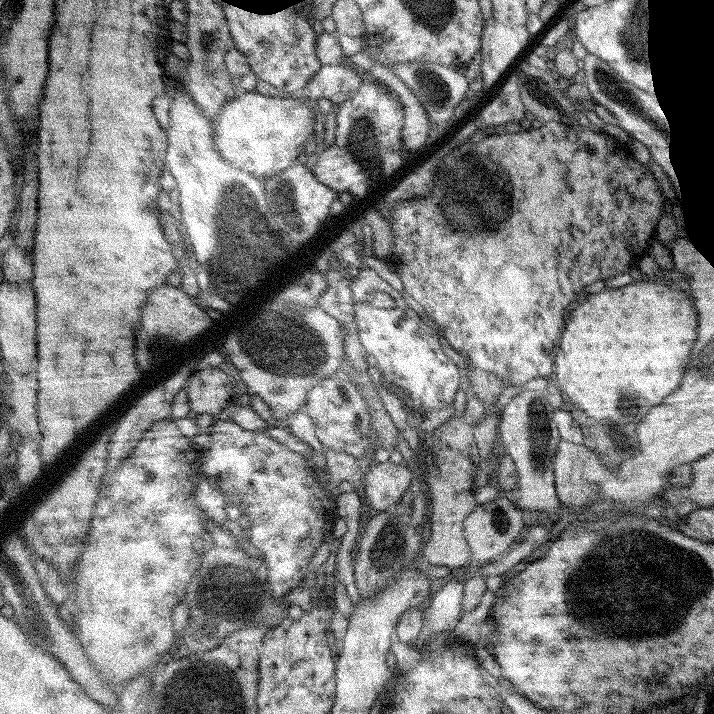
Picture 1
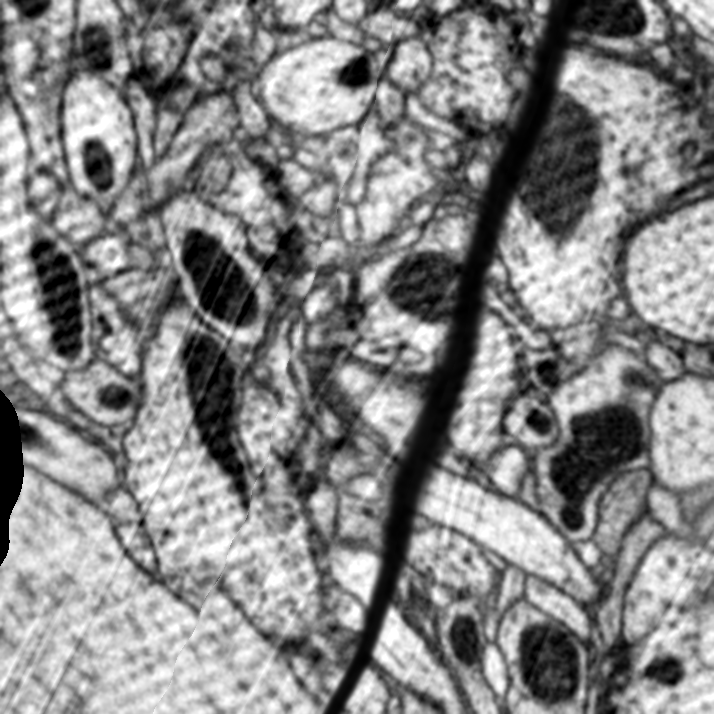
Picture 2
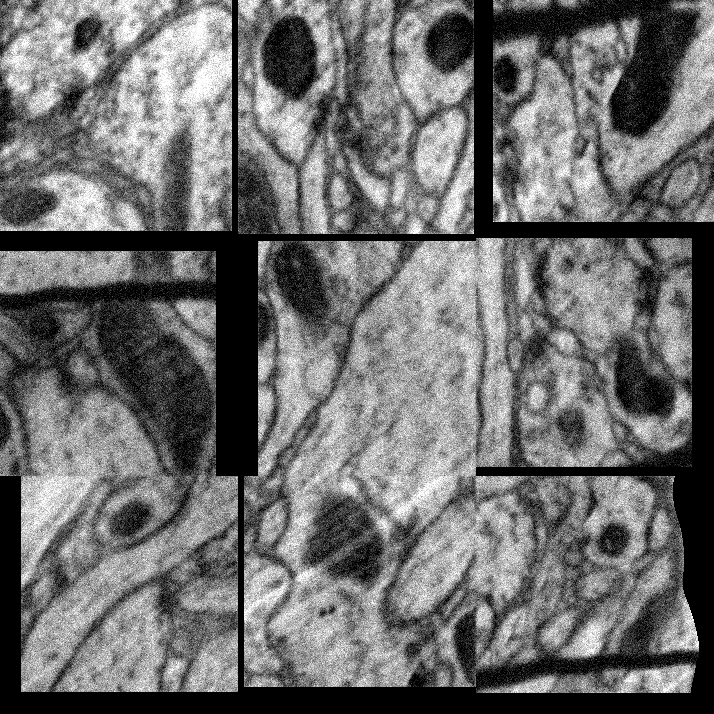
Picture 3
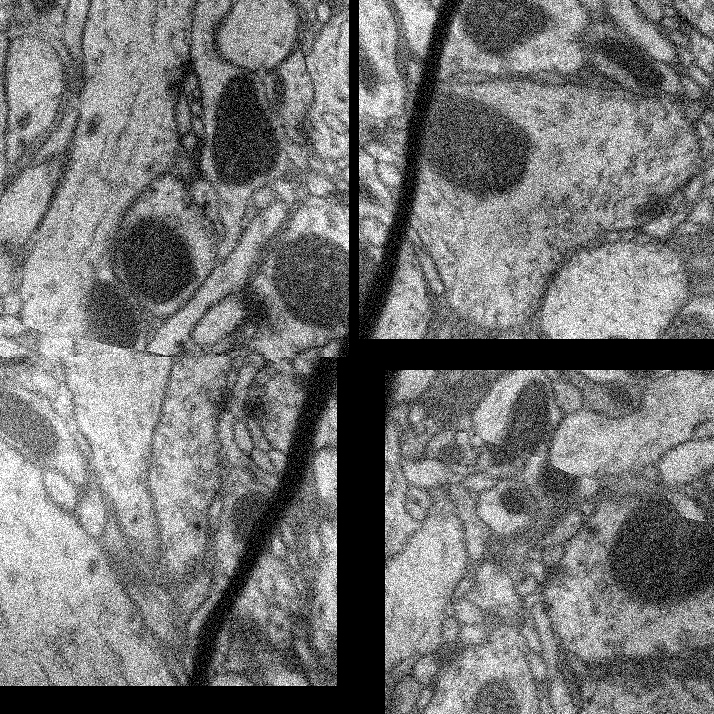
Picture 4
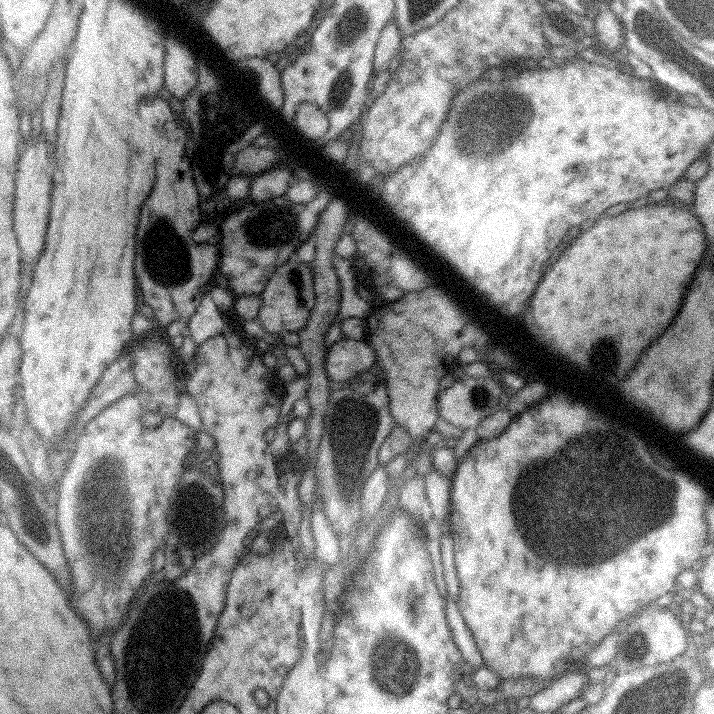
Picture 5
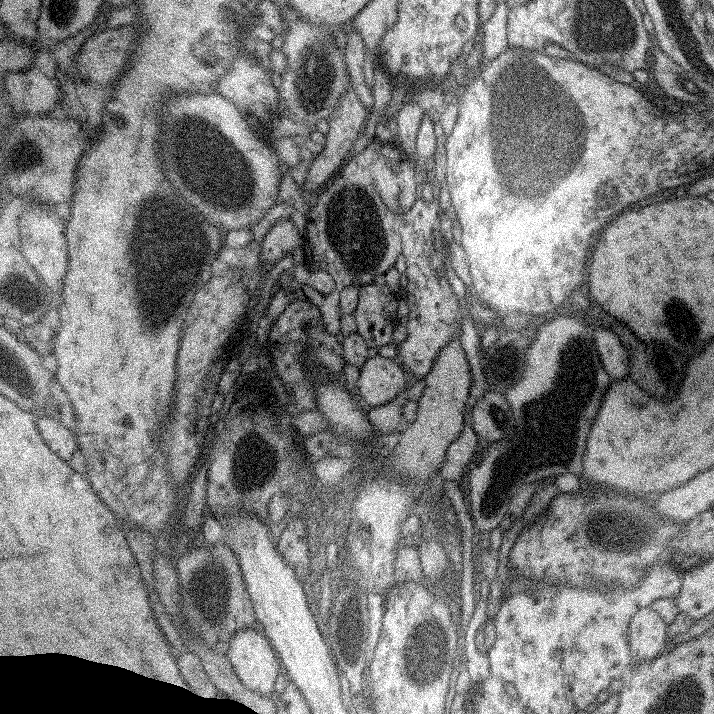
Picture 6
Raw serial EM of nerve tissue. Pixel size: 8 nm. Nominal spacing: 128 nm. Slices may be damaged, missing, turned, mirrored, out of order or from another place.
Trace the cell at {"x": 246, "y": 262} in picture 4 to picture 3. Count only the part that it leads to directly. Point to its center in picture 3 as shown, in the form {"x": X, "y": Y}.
{"x": 591, "y": 286}

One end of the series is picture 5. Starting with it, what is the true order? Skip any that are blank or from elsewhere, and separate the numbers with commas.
5, 1, 4, 6, 2, 3

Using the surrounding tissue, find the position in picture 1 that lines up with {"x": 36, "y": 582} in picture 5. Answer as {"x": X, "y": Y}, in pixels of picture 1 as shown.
{"x": 36, "y": 678}

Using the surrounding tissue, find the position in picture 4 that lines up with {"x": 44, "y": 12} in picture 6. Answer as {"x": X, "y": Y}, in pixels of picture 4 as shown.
{"x": 11, "y": 127}

